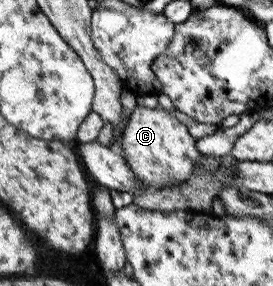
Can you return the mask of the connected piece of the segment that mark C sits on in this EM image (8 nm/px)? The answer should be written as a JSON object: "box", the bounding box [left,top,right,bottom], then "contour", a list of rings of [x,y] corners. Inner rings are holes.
{"box":[120,104,203,193],"contour":[[[137,104],[124,127],[120,154],[136,177],[146,185],[142,193],[159,191],[161,188],[184,189],[196,163],[203,155],[195,147],[196,141],[187,126],[168,110],[159,106],[147,108]]]}

